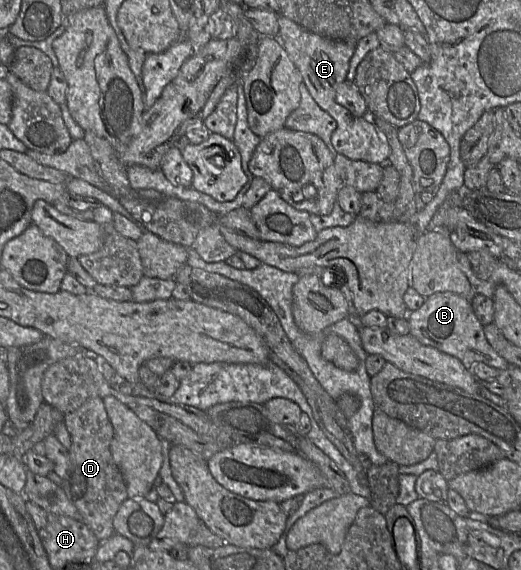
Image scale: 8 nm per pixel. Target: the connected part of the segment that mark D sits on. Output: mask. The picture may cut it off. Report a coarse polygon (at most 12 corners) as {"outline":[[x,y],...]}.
{"outline":[[104,400],[65,414],[63,489],[100,542],[128,498]]}

